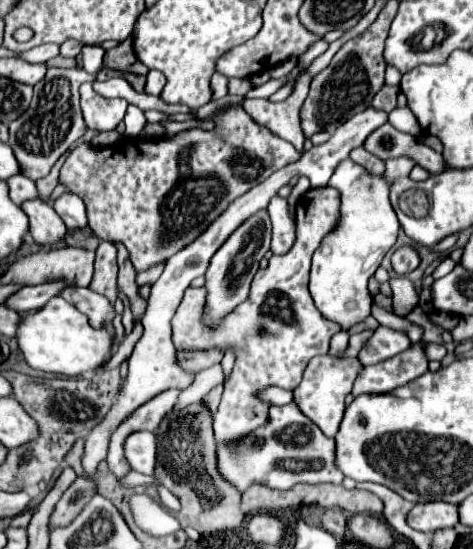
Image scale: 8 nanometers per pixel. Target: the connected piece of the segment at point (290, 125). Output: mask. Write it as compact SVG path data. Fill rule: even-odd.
M304 70L296 78L292 94L282 102L252 98L246 99L243 103L245 111L255 122L260 126L264 126L266 130L270 130L274 136L278 136L282 140L288 140L300 152L302 152L304 136L302 136L302 128L300 128L298 112L300 112L302 102L304 102L306 94L308 94L310 80L312 80L312 76Z

